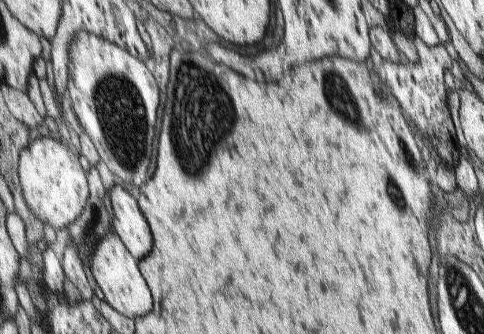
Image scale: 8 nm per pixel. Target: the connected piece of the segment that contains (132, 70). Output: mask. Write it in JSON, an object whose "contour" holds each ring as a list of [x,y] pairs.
{"contour":[[[82,30],[76,32],[76,36],[72,38],[68,54],[67,90],[82,128],[94,143],[100,159],[110,172],[136,188],[142,186],[148,176],[148,160],[152,162],[152,156],[156,156],[156,148],[152,148],[152,144],[156,138],[154,124],[160,98],[158,84],[152,72],[131,51],[124,50],[124,47],[99,35]]]}

